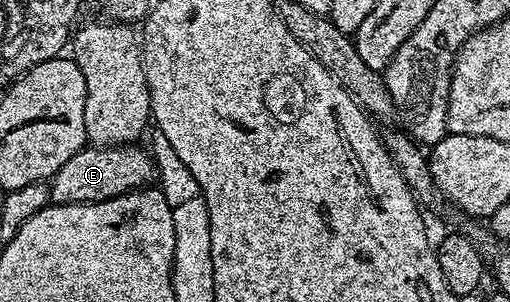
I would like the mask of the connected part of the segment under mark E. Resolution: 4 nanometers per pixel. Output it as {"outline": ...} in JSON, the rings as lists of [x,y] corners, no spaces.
{"outline":[[[137,144],[119,146],[86,145],[84,150],[75,152],[59,172],[55,172],[49,183],[49,201],[55,206],[91,204],[112,198],[123,198],[134,190],[148,187],[155,178],[155,167],[150,151],[140,150]]]}

